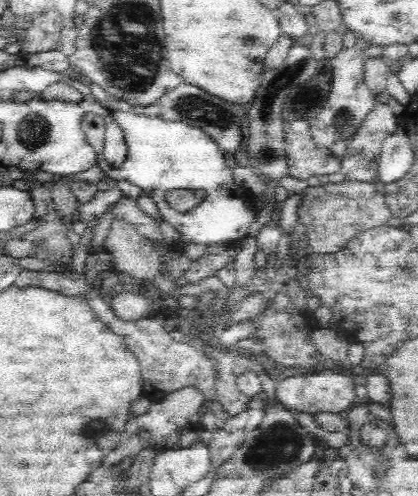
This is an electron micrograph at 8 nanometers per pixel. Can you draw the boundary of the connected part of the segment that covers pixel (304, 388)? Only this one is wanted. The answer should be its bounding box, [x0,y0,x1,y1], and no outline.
[276,368,358,416]

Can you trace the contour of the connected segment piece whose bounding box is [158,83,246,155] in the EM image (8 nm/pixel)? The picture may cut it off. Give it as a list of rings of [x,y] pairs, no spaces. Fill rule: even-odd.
[[[180,83],[176,88],[167,92],[160,100],[161,115],[169,121],[183,122],[190,126],[201,128],[219,148],[228,152],[228,154],[236,154],[238,150],[244,150],[244,134],[246,128],[244,118],[246,118],[246,106],[222,100],[197,86]]]

